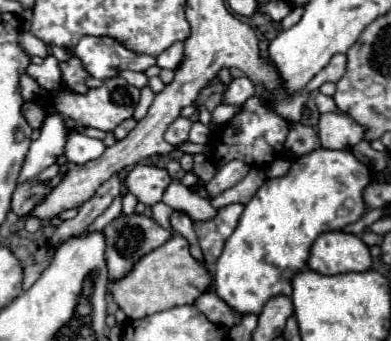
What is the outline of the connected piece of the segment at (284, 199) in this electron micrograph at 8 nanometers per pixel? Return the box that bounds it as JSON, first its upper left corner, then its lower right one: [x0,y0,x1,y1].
[214,148,374,314]

